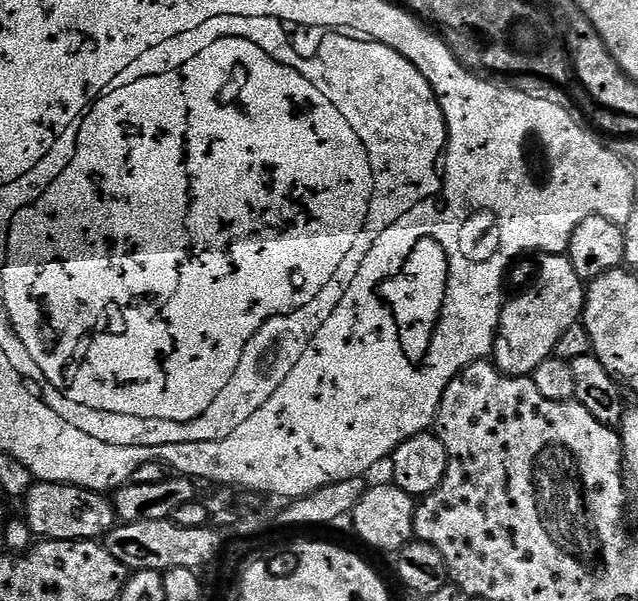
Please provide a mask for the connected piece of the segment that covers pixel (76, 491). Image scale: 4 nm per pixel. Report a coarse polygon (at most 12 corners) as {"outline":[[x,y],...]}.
{"outline":[[35,481],[30,531],[52,542],[105,539],[116,525],[105,493]]}

